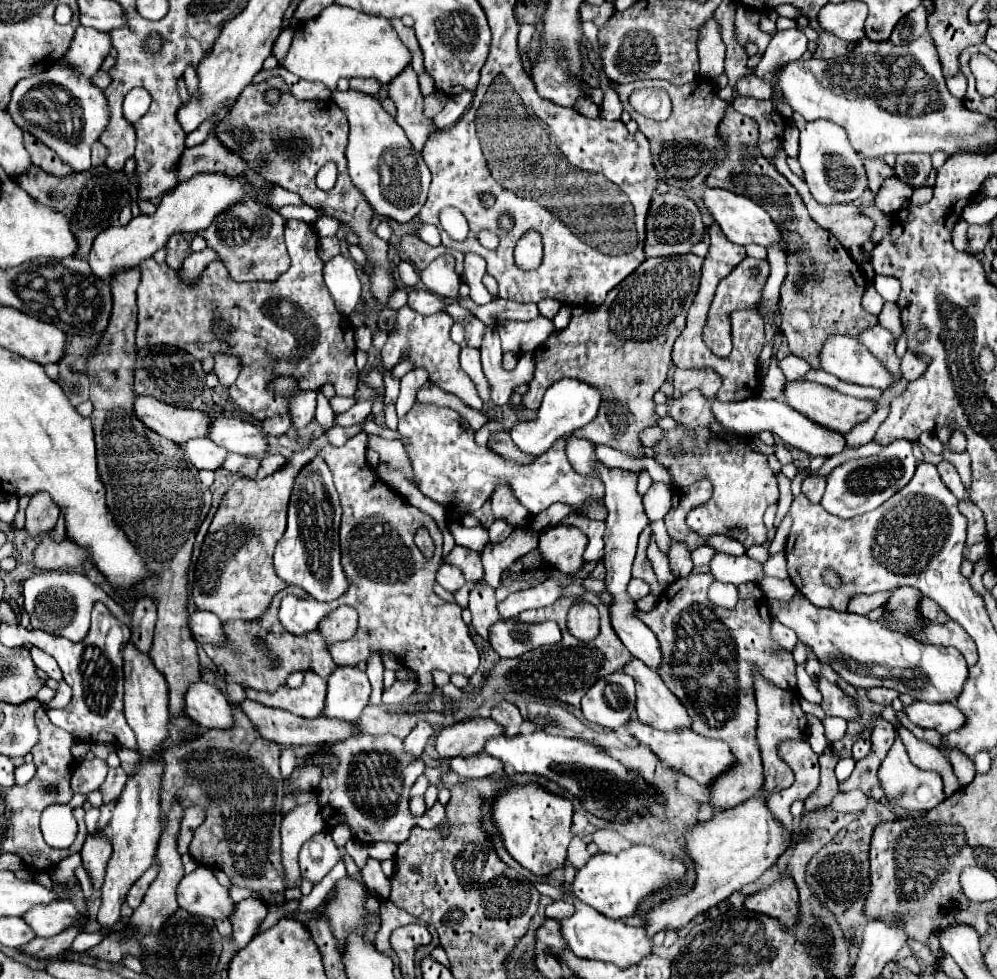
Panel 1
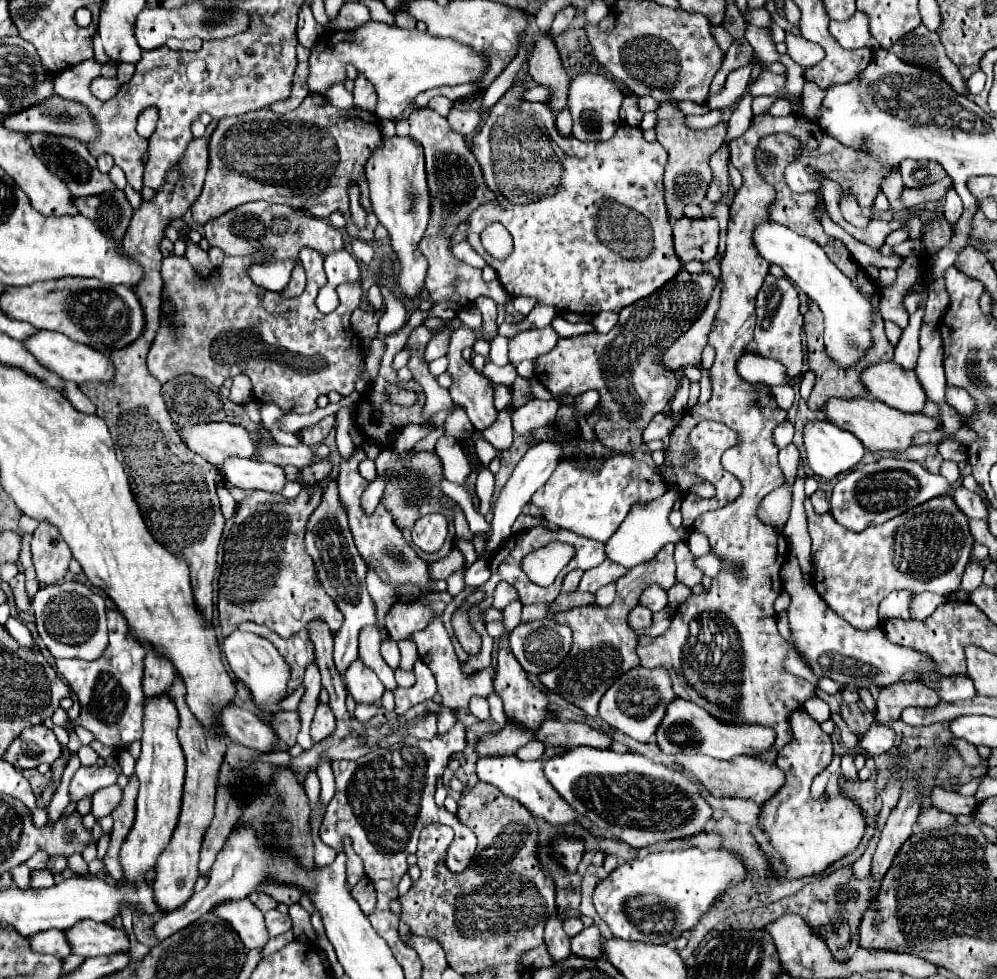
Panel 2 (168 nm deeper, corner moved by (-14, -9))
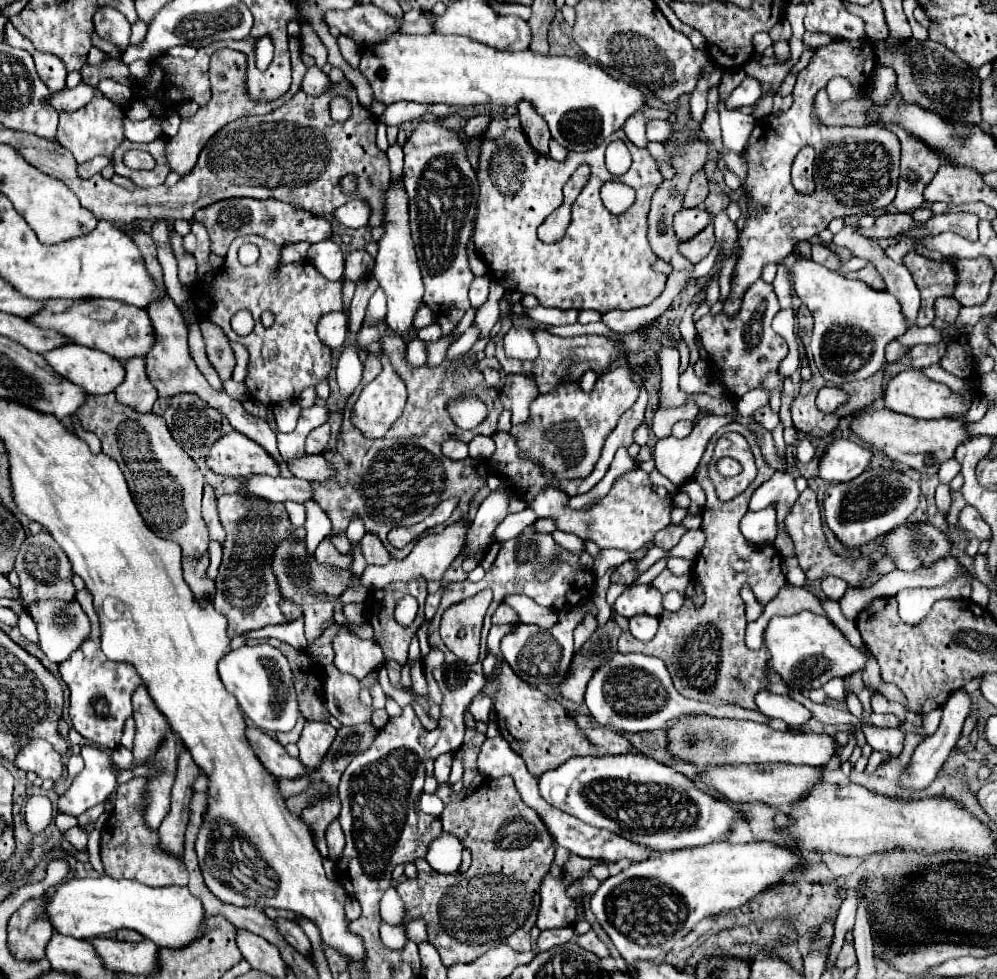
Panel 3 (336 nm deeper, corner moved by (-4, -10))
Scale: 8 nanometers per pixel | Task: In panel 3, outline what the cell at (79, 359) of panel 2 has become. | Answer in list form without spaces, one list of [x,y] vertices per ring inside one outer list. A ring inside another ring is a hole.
[[[76,343],[54,349],[54,353],[46,353],[44,357],[56,373],[62,373],[66,379],[82,385],[90,395],[112,393],[126,375],[124,365],[118,359]]]

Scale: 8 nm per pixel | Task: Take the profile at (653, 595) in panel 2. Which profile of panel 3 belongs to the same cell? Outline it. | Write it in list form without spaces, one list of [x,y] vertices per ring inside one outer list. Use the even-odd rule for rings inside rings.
[[[632,585],[616,599],[614,611],[624,617],[634,617],[640,613],[658,617],[664,611],[662,595],[652,585]]]

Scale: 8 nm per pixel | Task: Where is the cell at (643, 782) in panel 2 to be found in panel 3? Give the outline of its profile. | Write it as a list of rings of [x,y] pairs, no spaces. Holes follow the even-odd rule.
[[[640,753],[572,757],[562,767],[540,775],[540,793],[550,805],[578,817],[588,825],[608,829],[612,833],[622,833],[622,837],[630,837],[630,841],[642,841],[642,845],[650,845],[658,851],[708,845],[728,833],[736,821],[746,821],[744,813],[734,811],[726,801],[720,801],[710,793],[698,789],[686,775]]]

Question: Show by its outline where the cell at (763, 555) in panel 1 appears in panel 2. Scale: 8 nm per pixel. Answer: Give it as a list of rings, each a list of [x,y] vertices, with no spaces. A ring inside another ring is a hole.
[[[790,556],[786,564],[782,566],[780,578],[782,578],[784,590],[792,596],[792,602],[788,608],[792,642],[806,656],[816,676],[828,676],[842,686],[852,682],[858,688],[868,688],[870,684],[878,688],[886,688],[886,686],[902,682],[902,678],[910,674],[916,680],[930,686],[932,690],[936,690],[936,694],[946,702],[958,702],[958,700],[968,700],[976,696],[974,682],[966,674],[942,676],[936,670],[936,662],[930,656],[914,648],[906,648],[906,646],[890,642],[888,636],[884,636],[882,626],[876,626],[870,630],[858,630],[850,626],[846,620],[842,620],[840,616],[836,616],[824,604],[824,600],[816,596],[816,590],[812,588],[812,584],[802,584],[802,572],[794,556]]]

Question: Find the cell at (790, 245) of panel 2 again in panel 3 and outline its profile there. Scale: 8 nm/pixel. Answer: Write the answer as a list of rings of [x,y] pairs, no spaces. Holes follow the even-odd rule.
[[[796,259],[792,271],[792,285],[796,287],[796,295],[808,309],[814,313],[814,333],[812,333],[812,353],[814,353],[814,363],[820,371],[820,375],[834,383],[850,383],[850,381],[860,381],[872,377],[876,371],[880,371],[886,365],[884,349],[890,341],[902,337],[908,331],[908,321],[902,313],[902,307],[894,295],[888,291],[876,291],[868,287],[864,281],[856,279],[846,279],[834,271],[828,271],[826,267],[810,261],[810,259]]]

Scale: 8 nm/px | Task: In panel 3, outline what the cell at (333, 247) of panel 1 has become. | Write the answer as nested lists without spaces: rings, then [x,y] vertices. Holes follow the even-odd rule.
[[[234,197],[234,199],[222,199],[218,203],[212,203],[200,211],[196,211],[194,215],[196,221],[200,221],[210,235],[210,249],[212,253],[224,257],[230,243],[240,237],[240,235],[248,235],[248,233],[256,233],[264,239],[274,241],[278,247],[284,247],[288,243],[318,243],[330,237],[330,223],[324,217],[318,217],[306,209],[300,209],[296,205],[284,203],[284,201],[276,201],[276,199],[246,199],[246,197]]]

